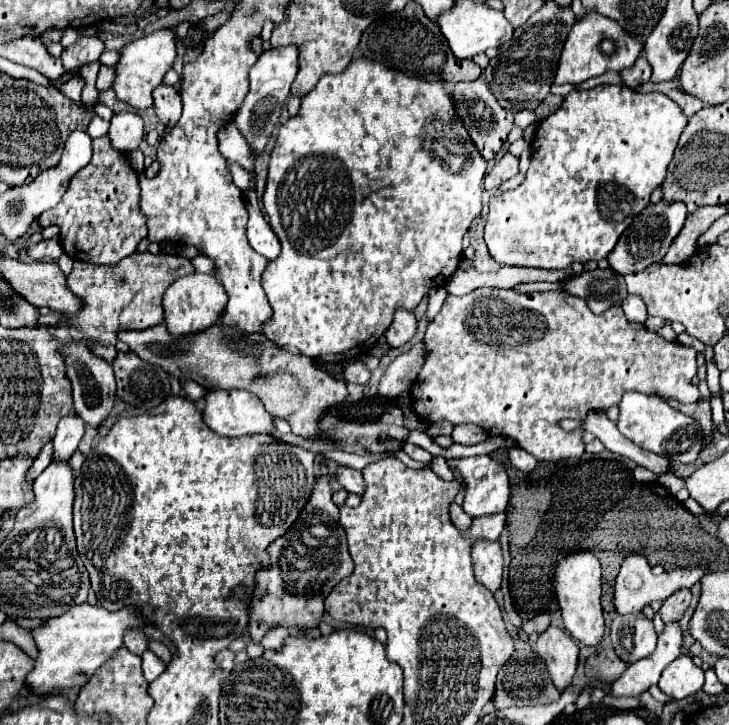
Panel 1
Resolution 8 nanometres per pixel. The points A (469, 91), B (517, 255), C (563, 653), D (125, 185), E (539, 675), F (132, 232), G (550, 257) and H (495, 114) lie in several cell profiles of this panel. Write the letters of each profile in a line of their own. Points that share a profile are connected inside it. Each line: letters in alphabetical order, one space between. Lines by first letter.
A H
B G
C
D F
E

